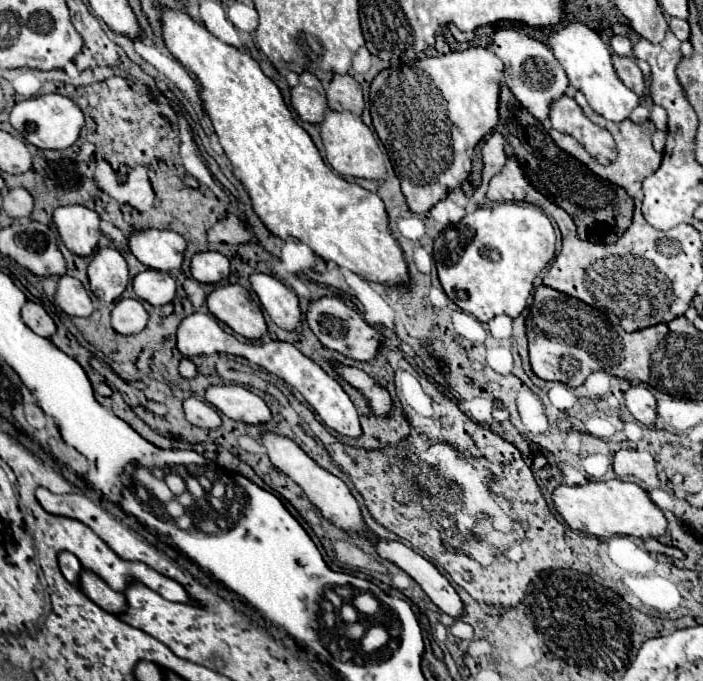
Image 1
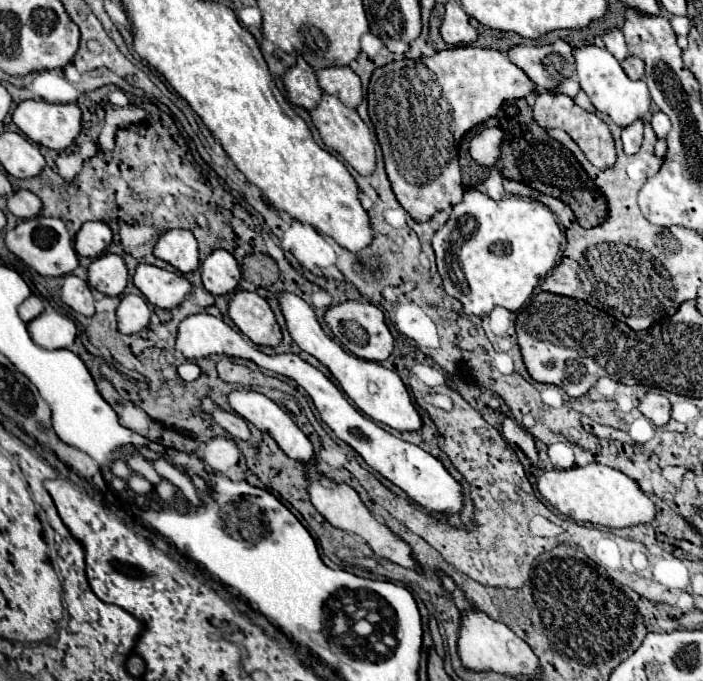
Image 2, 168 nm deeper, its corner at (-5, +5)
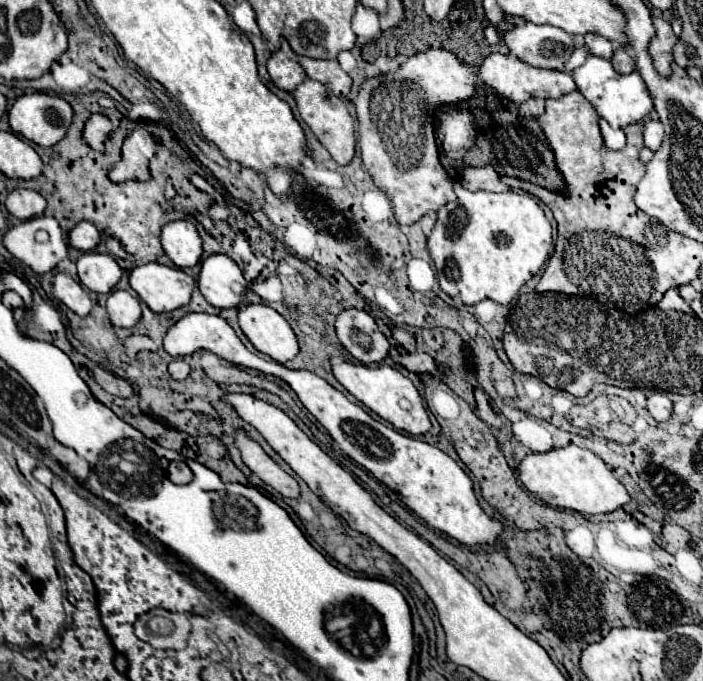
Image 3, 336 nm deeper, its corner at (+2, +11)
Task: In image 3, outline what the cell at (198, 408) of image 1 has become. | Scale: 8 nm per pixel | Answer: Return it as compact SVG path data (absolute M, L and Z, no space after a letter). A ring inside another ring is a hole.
M236 431L236 447L242 453L244 463L270 487L274 487L284 497L300 497L300 485L292 475L288 475L278 463L274 463L258 443L248 439L242 431Z

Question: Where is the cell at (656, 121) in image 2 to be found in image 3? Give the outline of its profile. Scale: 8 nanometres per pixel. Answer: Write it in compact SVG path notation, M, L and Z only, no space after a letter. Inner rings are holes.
M646 121L644 125L644 145L650 151L658 151L664 139L664 127L660 125L660 121Z

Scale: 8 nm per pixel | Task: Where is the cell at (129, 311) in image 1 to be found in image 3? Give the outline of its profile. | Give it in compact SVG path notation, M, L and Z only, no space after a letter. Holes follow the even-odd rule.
M112 291L106 301L106 311L116 327L134 327L140 319L140 303L128 291Z

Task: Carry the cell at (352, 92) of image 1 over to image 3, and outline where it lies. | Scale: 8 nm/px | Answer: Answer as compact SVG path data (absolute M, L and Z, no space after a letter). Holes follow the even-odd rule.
M298 57L302 69L306 75L314 81L320 81L326 85L336 97L346 97L352 87L352 79L348 73L342 71L338 61L324 61L324 59L310 59L310 57Z

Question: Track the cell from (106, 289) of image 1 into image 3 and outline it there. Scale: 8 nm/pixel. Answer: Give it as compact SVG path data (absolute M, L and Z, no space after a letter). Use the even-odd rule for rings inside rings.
M84 253L76 267L80 281L94 293L110 293L122 275L122 269L108 253Z

